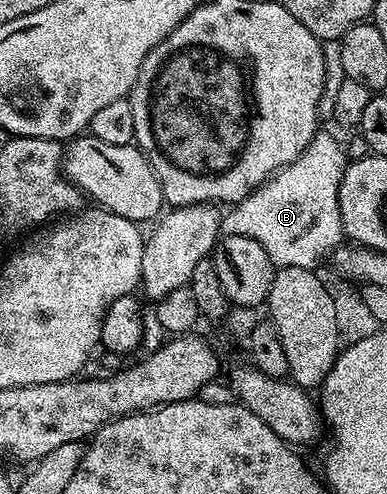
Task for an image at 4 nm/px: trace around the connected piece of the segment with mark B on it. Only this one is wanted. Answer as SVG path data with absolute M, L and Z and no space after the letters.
M316 133L305 152L288 166L282 166L271 175L254 194L234 203L220 217L222 235L249 236L258 241L276 267L305 267L316 269L318 263L342 245L345 235L341 224L339 189L343 173L347 171L349 158L343 155L343 146L331 134Z

